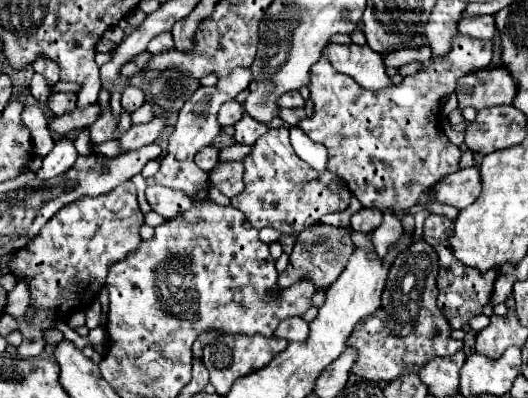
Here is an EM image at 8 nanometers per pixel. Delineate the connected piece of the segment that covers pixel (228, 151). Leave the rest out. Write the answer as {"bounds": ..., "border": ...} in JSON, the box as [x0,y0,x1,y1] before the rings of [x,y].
{"bounds":[220,145,252,161],"border":[[[248,145],[224,147],[224,151],[220,151],[220,161],[242,161],[244,155],[248,155],[248,151],[252,151],[252,147]]]}

